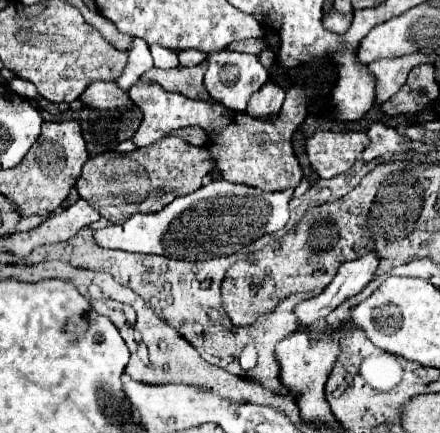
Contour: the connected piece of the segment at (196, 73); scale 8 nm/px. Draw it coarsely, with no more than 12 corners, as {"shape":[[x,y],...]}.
{"shape":[[205,62],[175,70],[149,70],[143,80],[167,92],[209,100]]}

